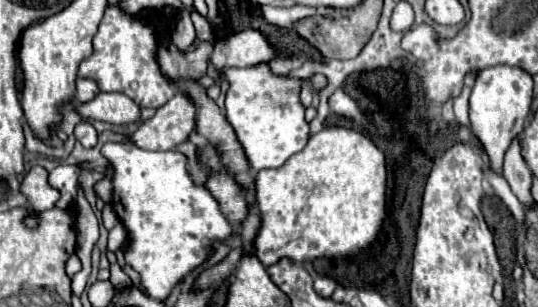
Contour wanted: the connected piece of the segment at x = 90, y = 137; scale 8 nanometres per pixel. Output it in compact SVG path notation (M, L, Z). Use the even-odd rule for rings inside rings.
M83 120L75 126L75 138L85 146L85 148L93 148L97 144L97 130L93 128L91 122Z

